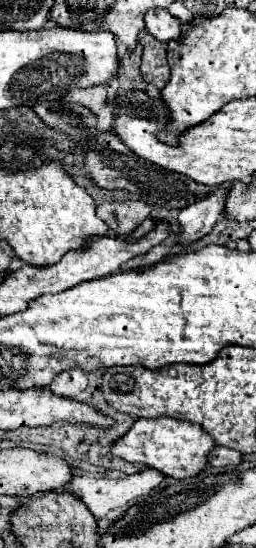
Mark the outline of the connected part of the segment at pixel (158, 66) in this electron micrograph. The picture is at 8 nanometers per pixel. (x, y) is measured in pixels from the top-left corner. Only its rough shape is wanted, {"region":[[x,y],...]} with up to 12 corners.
{"region":[[144,34],[142,78],[164,88],[170,78],[166,44]]}

